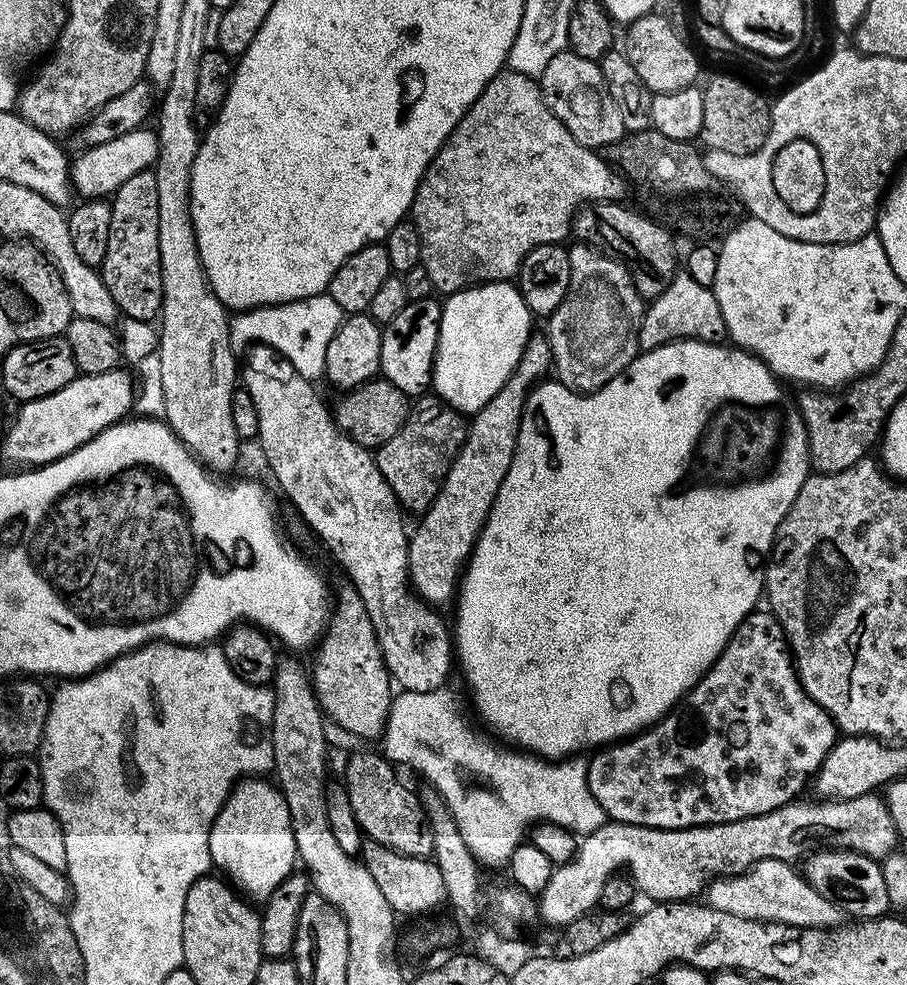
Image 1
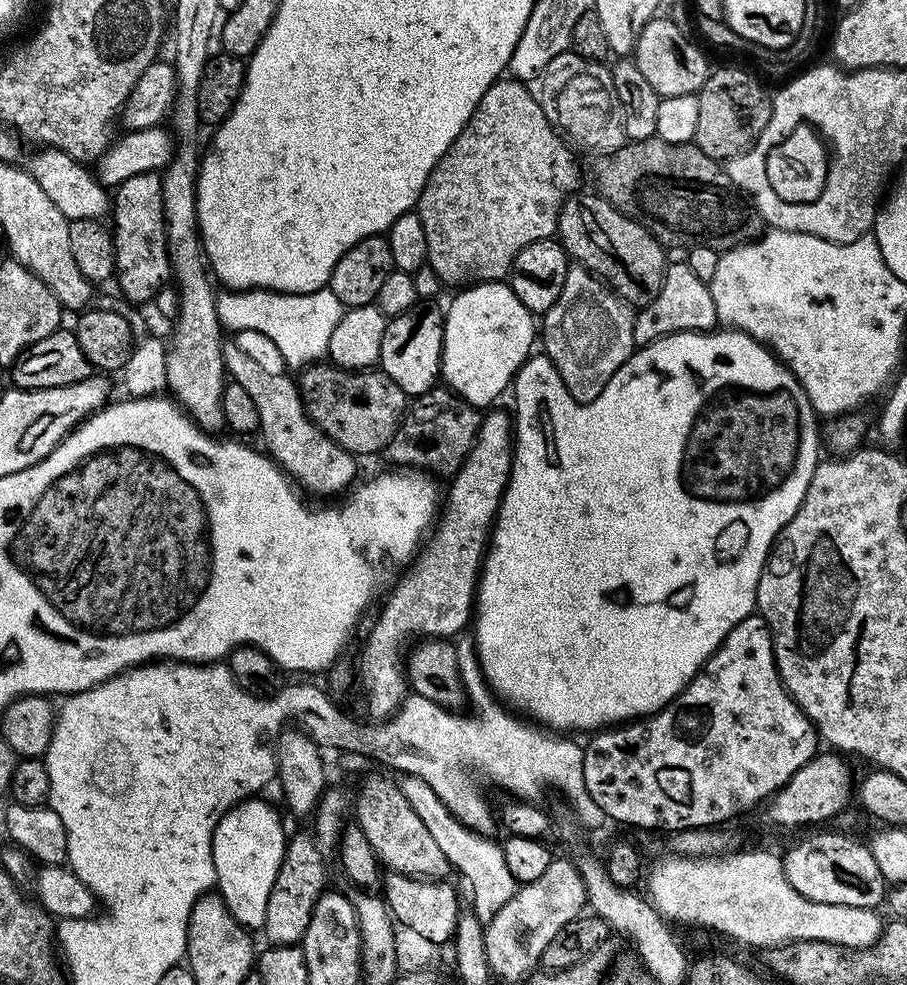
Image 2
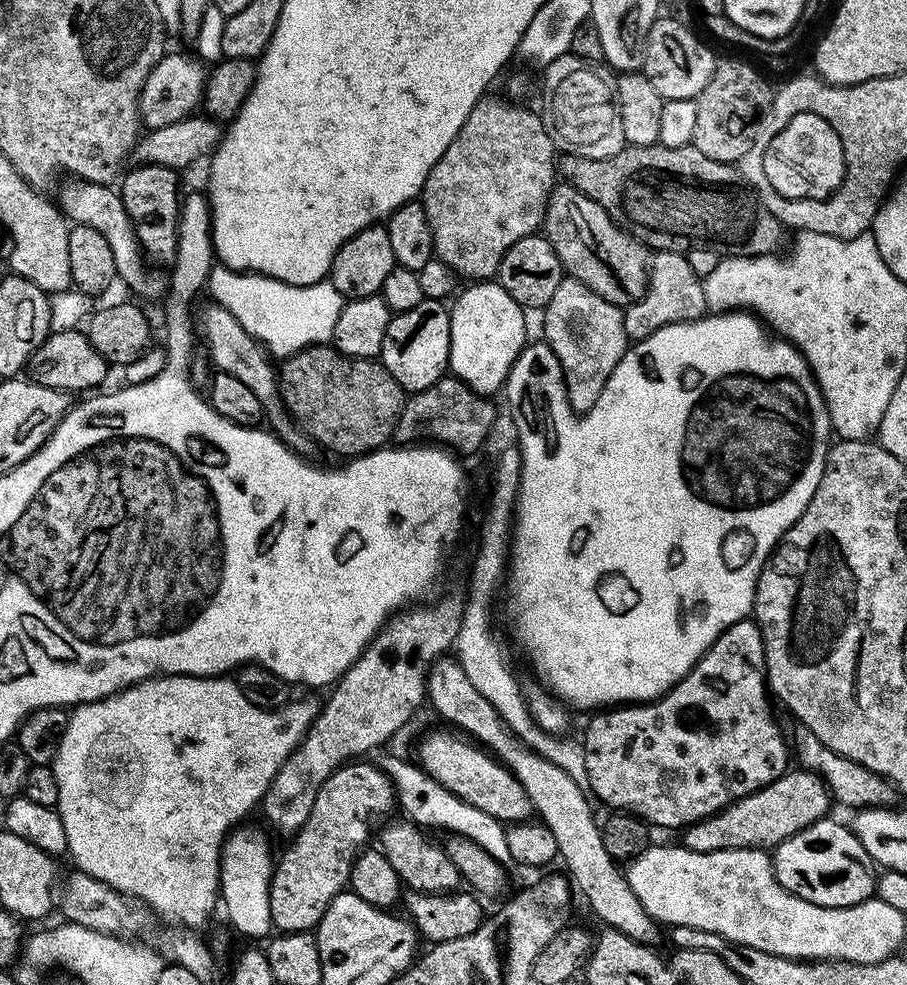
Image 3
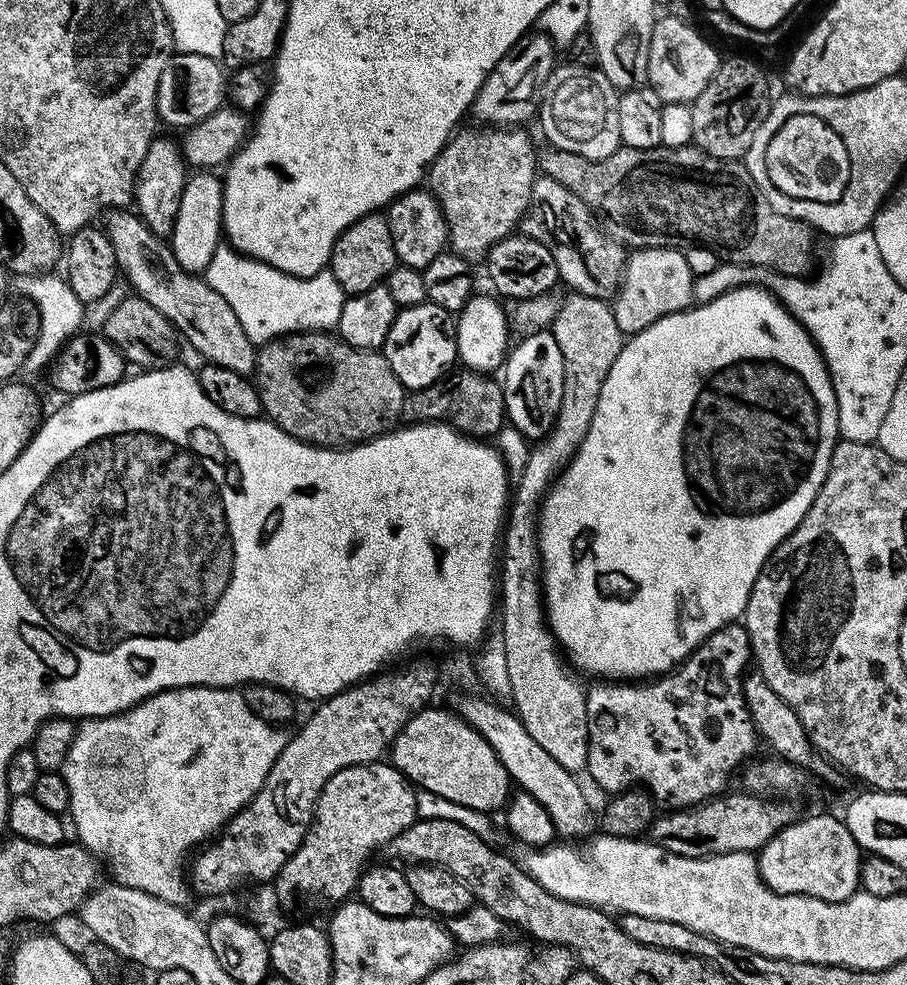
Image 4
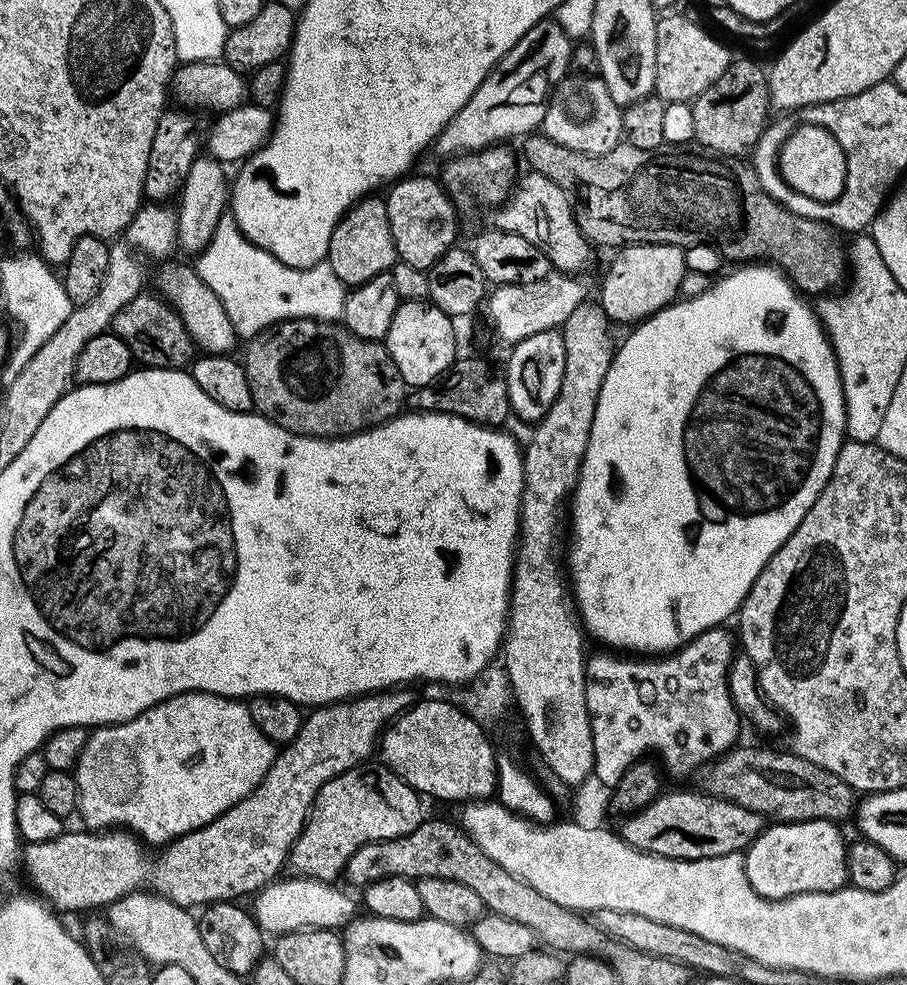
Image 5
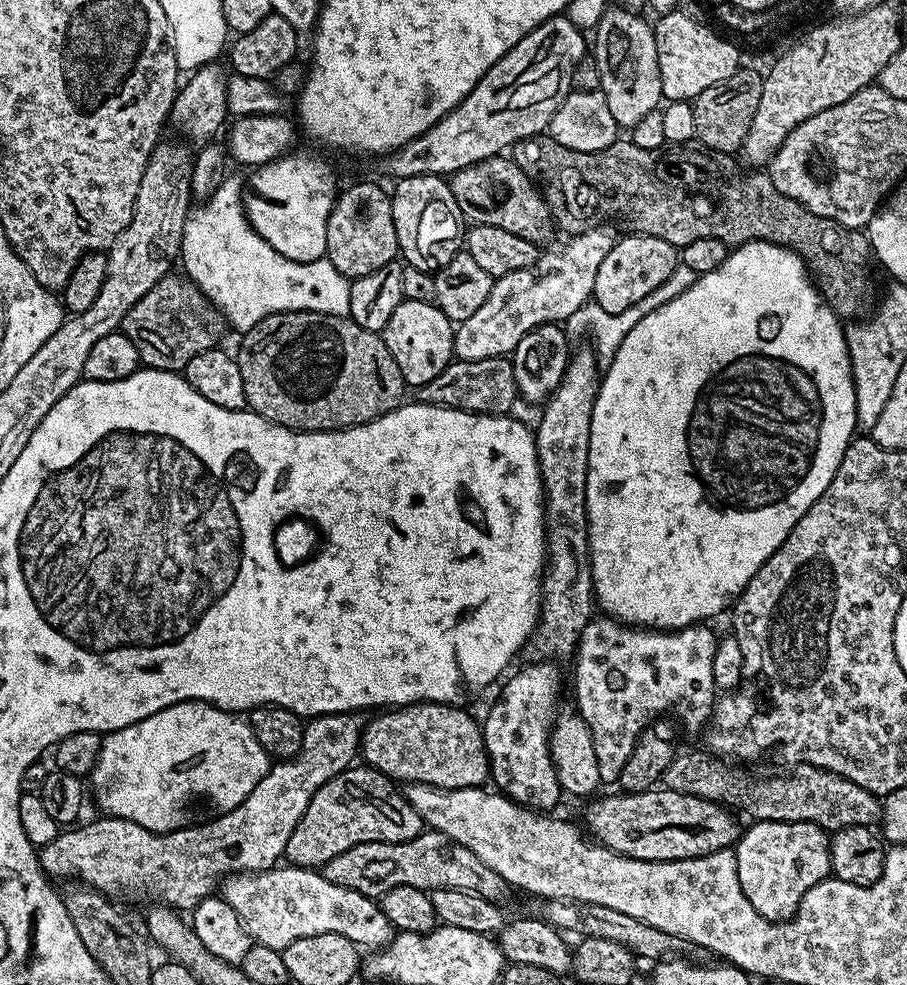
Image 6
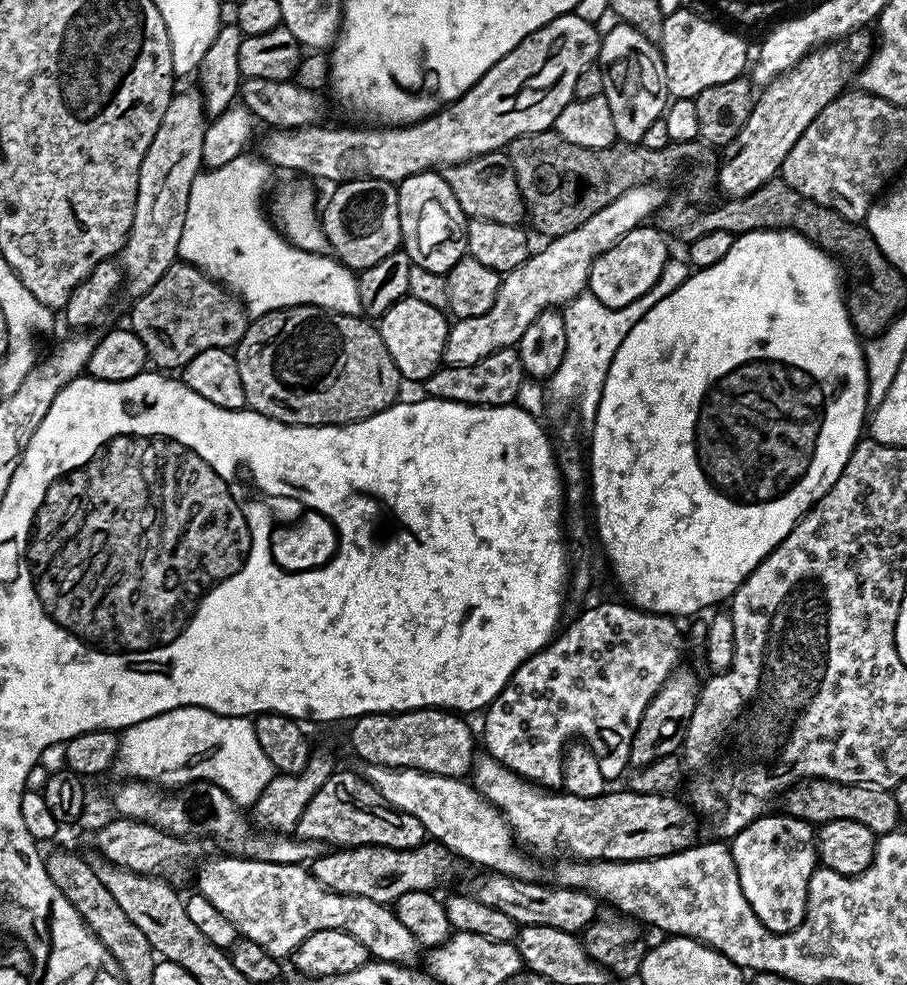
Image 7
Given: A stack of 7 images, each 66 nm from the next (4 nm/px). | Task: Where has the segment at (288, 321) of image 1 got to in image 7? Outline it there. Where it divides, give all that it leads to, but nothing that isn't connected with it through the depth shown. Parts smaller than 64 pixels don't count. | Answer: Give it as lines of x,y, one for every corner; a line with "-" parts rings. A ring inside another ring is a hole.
243,154
224,166
199,172
190,186
186,226
182,226
182,242
178,242
179,259
183,263
193,264
209,278
223,284
232,295
240,297
245,312
252,318
279,308
303,304
347,316
361,315
362,298
358,298
357,273
331,254
295,248
266,215
266,204
260,199
263,198
272,175
274,172
268,161
256,154

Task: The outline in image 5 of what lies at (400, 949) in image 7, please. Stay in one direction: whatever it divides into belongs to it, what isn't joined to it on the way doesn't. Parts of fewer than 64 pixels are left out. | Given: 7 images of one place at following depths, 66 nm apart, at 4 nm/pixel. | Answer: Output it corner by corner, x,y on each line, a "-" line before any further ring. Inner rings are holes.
299,874
293,880
277,878
255,893
250,911
256,918
261,932
273,937
284,936
287,932
297,932
307,928
343,929
357,919
356,904
335,883
327,880
309,880

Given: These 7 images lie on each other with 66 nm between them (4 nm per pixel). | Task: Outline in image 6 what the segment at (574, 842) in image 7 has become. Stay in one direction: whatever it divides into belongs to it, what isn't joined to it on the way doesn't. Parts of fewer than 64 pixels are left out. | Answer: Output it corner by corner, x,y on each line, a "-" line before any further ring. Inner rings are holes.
663,786
646,792
617,795
593,799
584,820
595,843
623,856
646,862
689,860
732,848
740,838
742,824
732,817
735,815
725,805
715,804
712,800
688,792
678,794

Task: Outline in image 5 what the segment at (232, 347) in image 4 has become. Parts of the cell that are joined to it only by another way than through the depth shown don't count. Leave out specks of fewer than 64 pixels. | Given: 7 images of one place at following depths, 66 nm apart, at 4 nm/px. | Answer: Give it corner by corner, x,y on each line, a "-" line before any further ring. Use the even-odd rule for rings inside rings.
172,262
161,263
164,265
161,266
160,273
156,276
155,291
163,296
171,304
173,310
180,315
192,338
193,345
201,353
214,356
231,353
232,347
238,343
238,337
234,322
230,322
230,314
226,314
226,306
222,306
218,294
214,294
214,290
210,290
210,286
202,282
202,278
196,273
191,263
168,263

